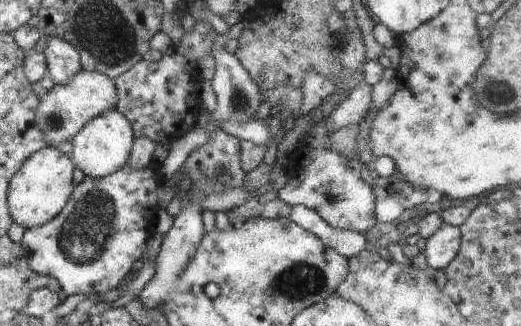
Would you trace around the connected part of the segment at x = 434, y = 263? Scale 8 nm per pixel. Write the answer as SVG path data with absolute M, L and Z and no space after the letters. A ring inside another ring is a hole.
M445 223L428 237L424 253L429 267L445 270L461 249L461 237L461 227Z

